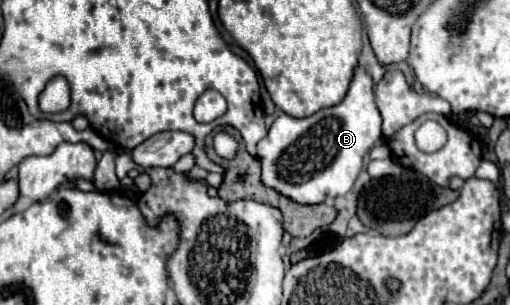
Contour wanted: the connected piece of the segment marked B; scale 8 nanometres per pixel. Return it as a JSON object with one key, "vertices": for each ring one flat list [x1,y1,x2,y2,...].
{"vertices":[[357,67,351,87,339,105,303,119,279,113,267,137,257,145,263,185,283,193,283,197,291,197,299,205,317,205,345,195,353,187,365,155,381,139,381,115,371,87,365,67]]}

